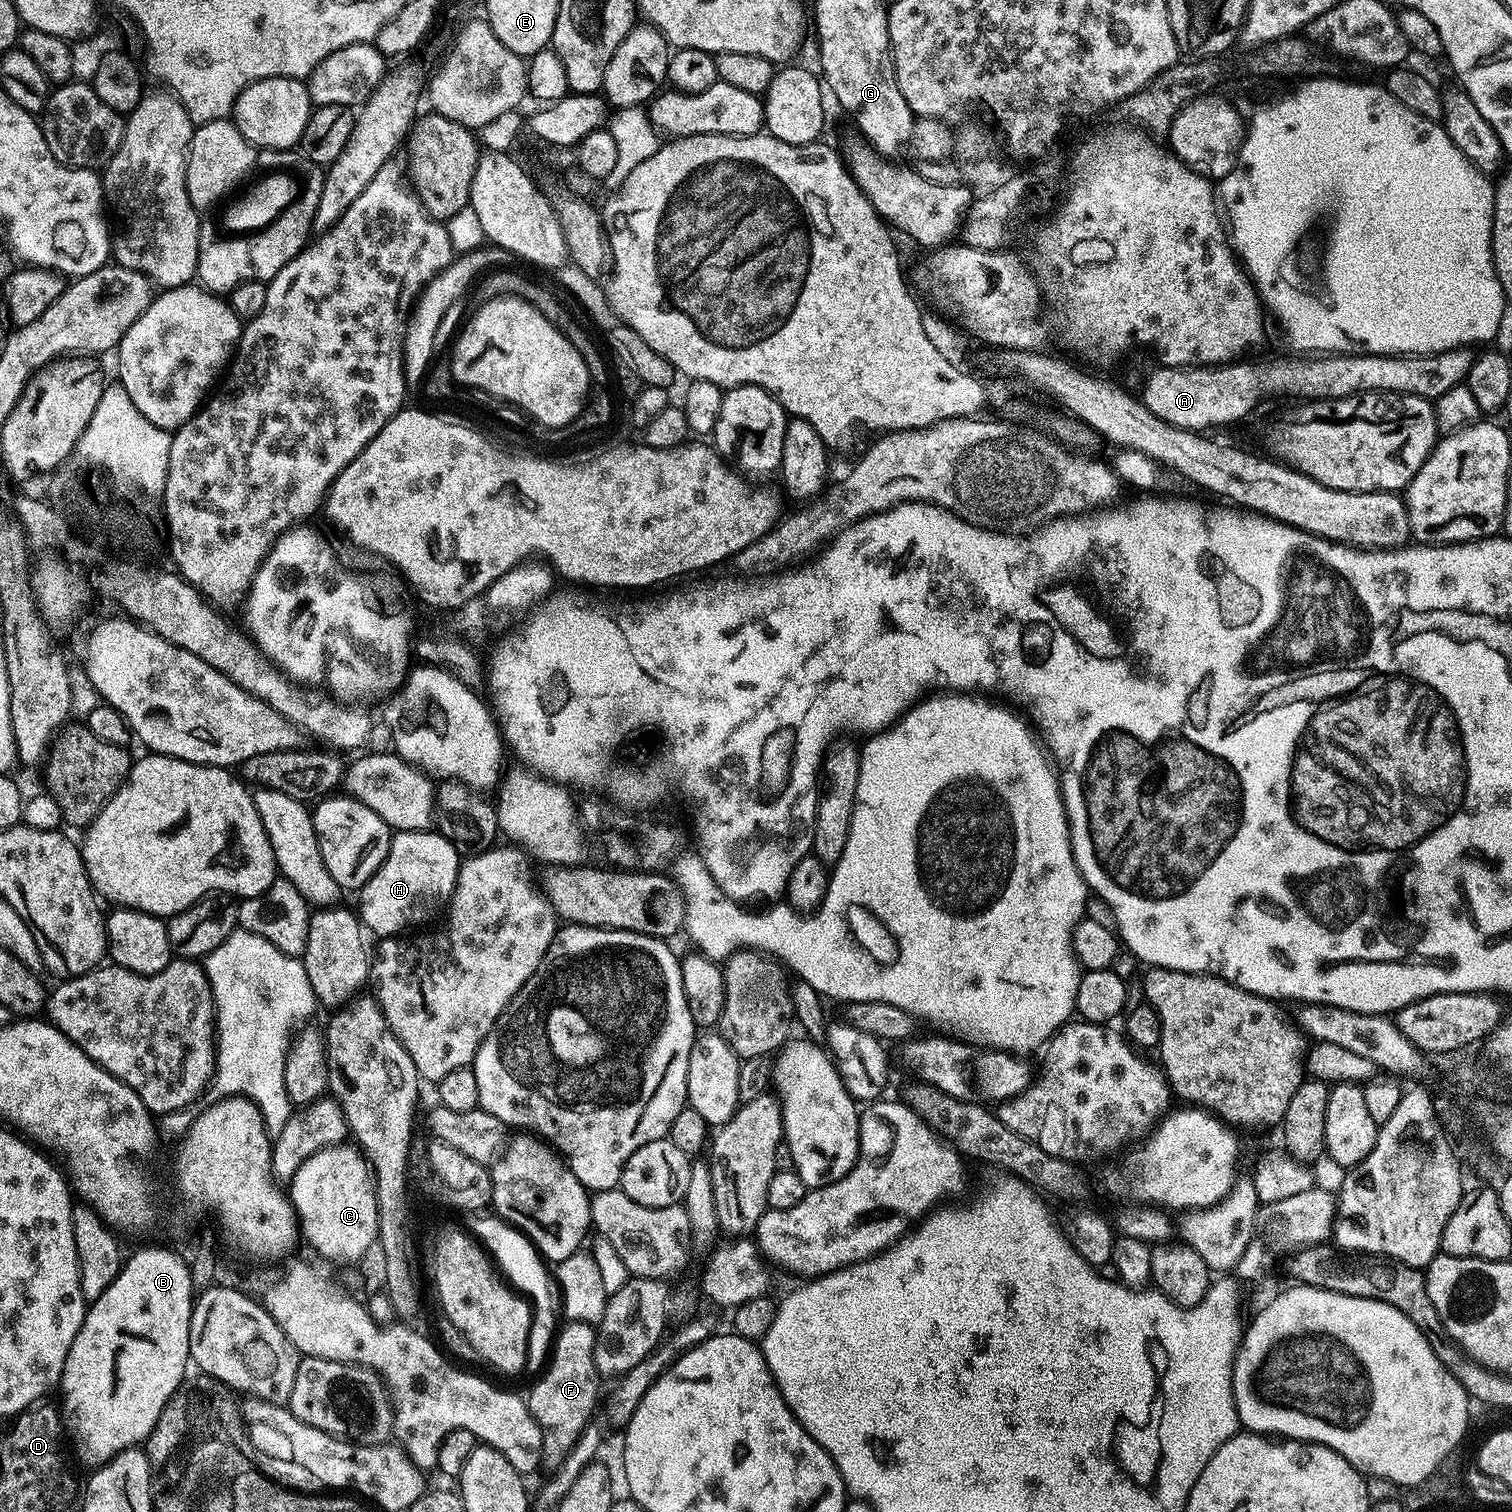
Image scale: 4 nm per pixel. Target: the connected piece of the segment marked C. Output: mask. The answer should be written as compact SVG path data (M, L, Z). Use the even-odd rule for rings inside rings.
M337 1146L324 1148L305 1159L301 1168L293 1174L290 1181L290 1199L296 1209L299 1231L308 1239L308 1244L320 1256L328 1260L359 1261L366 1254L366 1248L378 1239L380 1230L380 1211L376 1209L376 1189L370 1165L355 1147Z

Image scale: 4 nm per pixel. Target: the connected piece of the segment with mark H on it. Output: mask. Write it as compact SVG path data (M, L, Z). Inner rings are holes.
M439 831L396 832L380 868L359 889L358 916L363 927L376 938L391 938L415 924L430 923L451 905L461 863L455 844Z

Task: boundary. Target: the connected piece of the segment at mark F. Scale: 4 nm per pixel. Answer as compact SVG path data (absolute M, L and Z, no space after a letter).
M565 1323L555 1337L550 1359L540 1376L544 1377L533 1386L532 1393L527 1393L530 1414L542 1430L545 1461L563 1460L574 1442L578 1442L584 1427L593 1419L592 1411L596 1408L596 1395L600 1392L601 1383L594 1360L596 1333L597 1329L591 1323Z

